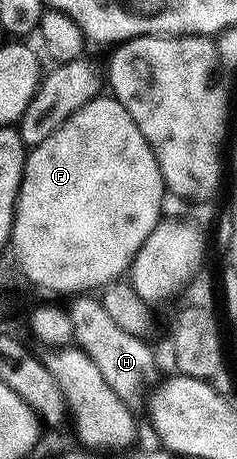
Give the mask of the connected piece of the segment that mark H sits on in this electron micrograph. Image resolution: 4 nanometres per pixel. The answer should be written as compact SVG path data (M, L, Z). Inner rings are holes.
M77 296L70 302L73 303L68 303L67 309L73 325L73 342L80 350L87 352L87 356L91 356L91 361L94 362L95 368L99 368L103 380L107 380L107 384L111 384L111 392L115 392L115 396L119 396L119 400L123 404L130 408L137 408L141 397L145 394L145 386L151 385L157 378L157 358L153 355L152 348L144 342L144 337L131 332L123 332L123 328L119 328L119 324L115 324L115 320L111 320L111 316L96 297Z

